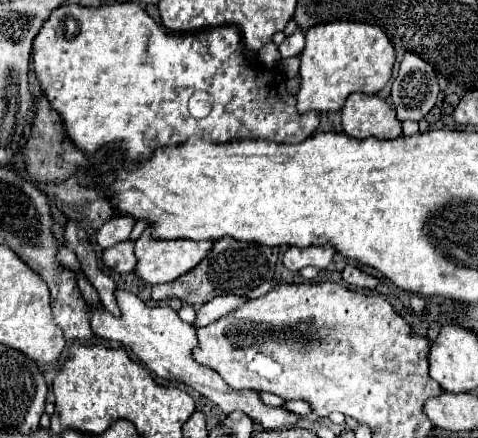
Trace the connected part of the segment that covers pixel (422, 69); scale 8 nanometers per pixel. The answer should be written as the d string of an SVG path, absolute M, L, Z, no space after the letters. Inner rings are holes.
M404 53L392 85L392 101L400 121L420 121L436 105L438 81L432 65L414 53Z

